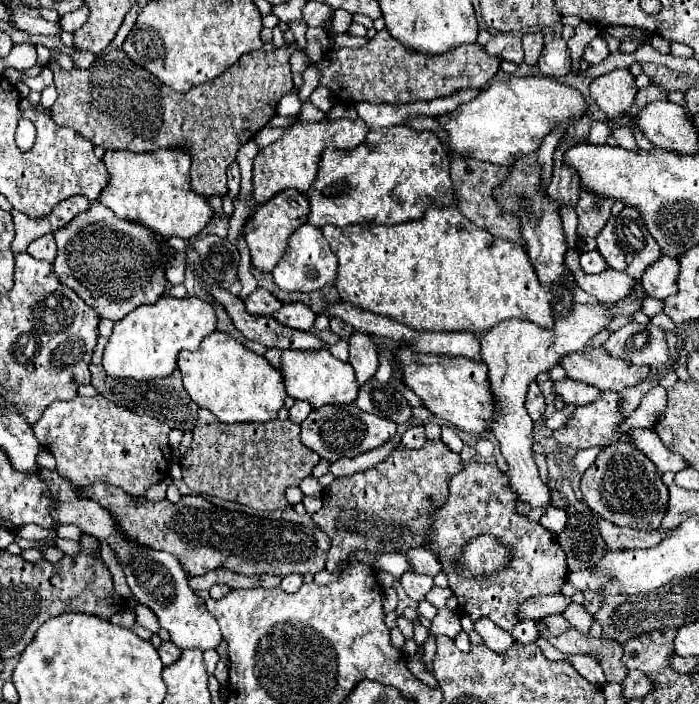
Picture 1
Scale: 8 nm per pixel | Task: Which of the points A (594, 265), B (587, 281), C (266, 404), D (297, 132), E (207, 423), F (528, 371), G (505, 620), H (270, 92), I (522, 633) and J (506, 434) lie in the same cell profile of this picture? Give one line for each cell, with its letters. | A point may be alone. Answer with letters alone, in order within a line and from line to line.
A
B
C
D
E
F J
G
H
I

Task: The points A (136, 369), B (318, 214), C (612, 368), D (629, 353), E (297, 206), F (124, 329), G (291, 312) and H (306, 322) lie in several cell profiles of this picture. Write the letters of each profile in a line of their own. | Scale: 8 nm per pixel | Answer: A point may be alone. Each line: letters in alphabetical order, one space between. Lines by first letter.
A F
B
C
D
E
G H

